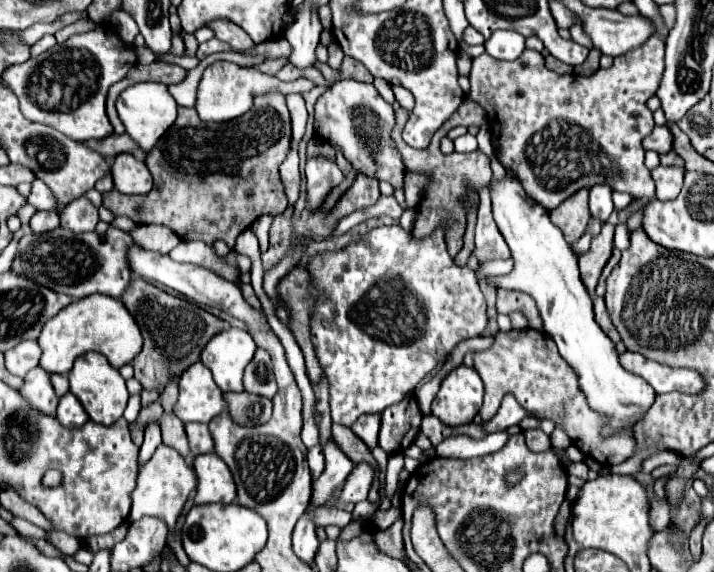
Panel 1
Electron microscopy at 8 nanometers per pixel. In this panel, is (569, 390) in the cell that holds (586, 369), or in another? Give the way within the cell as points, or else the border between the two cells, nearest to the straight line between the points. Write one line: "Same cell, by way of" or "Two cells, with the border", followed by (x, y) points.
Two cells, with the border (567, 362), (567, 365), (570, 365), (571, 369), (574, 369), (575, 373), (578, 374), (579, 385), (582, 387), (583, 395), (586, 395), (587, 400)

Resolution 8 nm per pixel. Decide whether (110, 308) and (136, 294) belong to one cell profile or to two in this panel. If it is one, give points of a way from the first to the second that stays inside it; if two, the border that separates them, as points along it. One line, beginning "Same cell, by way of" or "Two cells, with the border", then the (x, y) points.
Two cells, with the border (121, 299), (124, 302), (124, 306), (126, 306), (134, 320), (138, 323), (143, 336), (142, 351), (132, 360), (131, 364)

